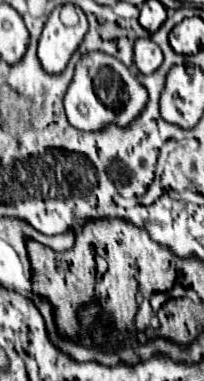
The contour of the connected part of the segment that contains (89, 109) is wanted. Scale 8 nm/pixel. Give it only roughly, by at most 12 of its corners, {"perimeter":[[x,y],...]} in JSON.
{"perimeter":[[116,57],[80,61],[64,97],[70,125],[138,117],[148,95]]}

